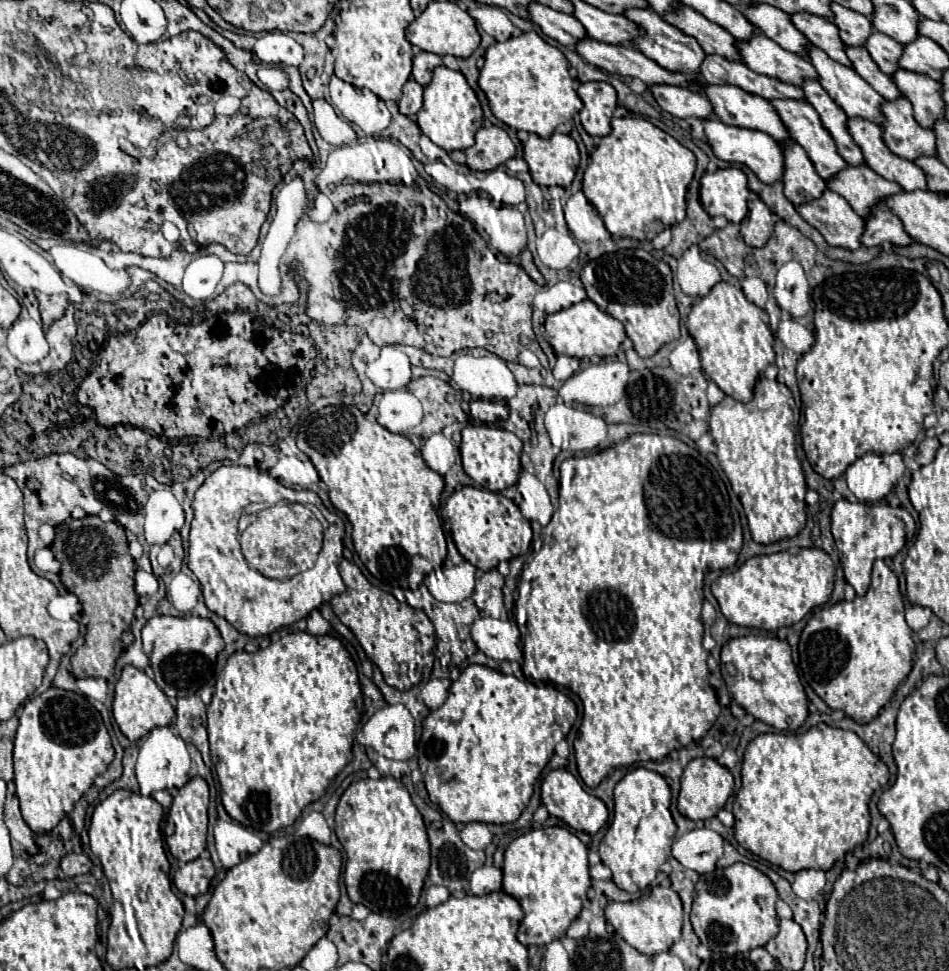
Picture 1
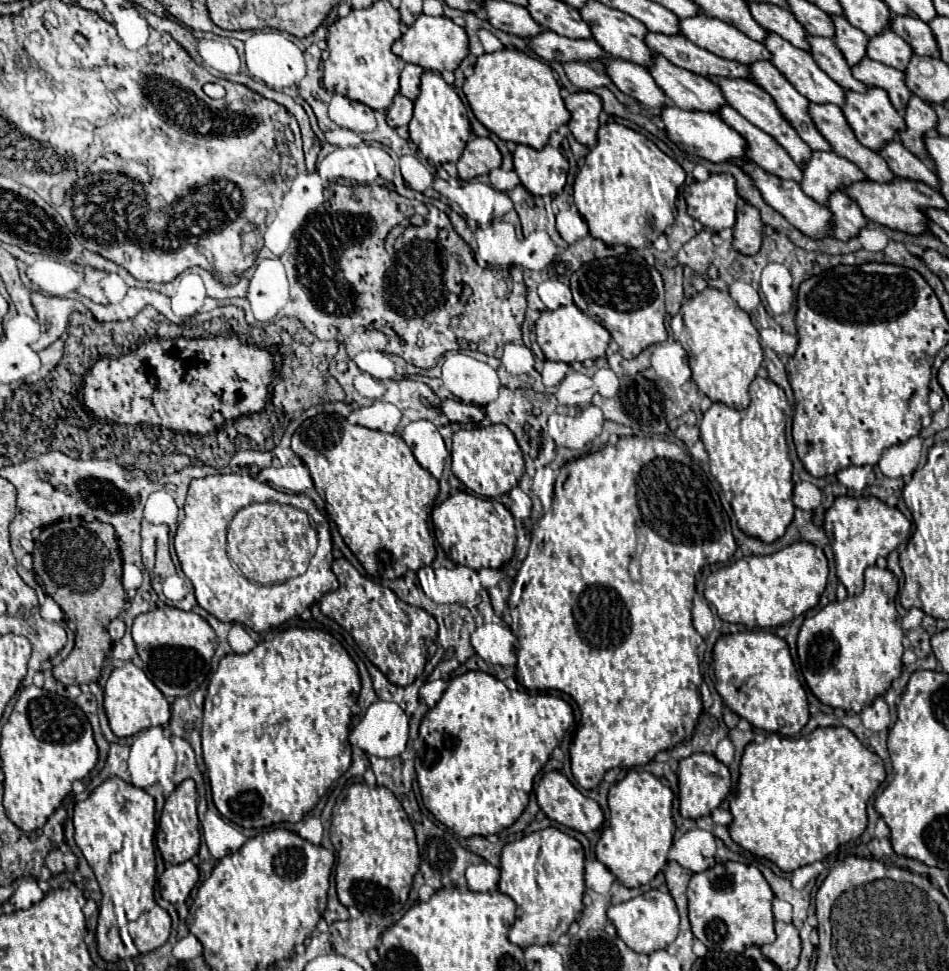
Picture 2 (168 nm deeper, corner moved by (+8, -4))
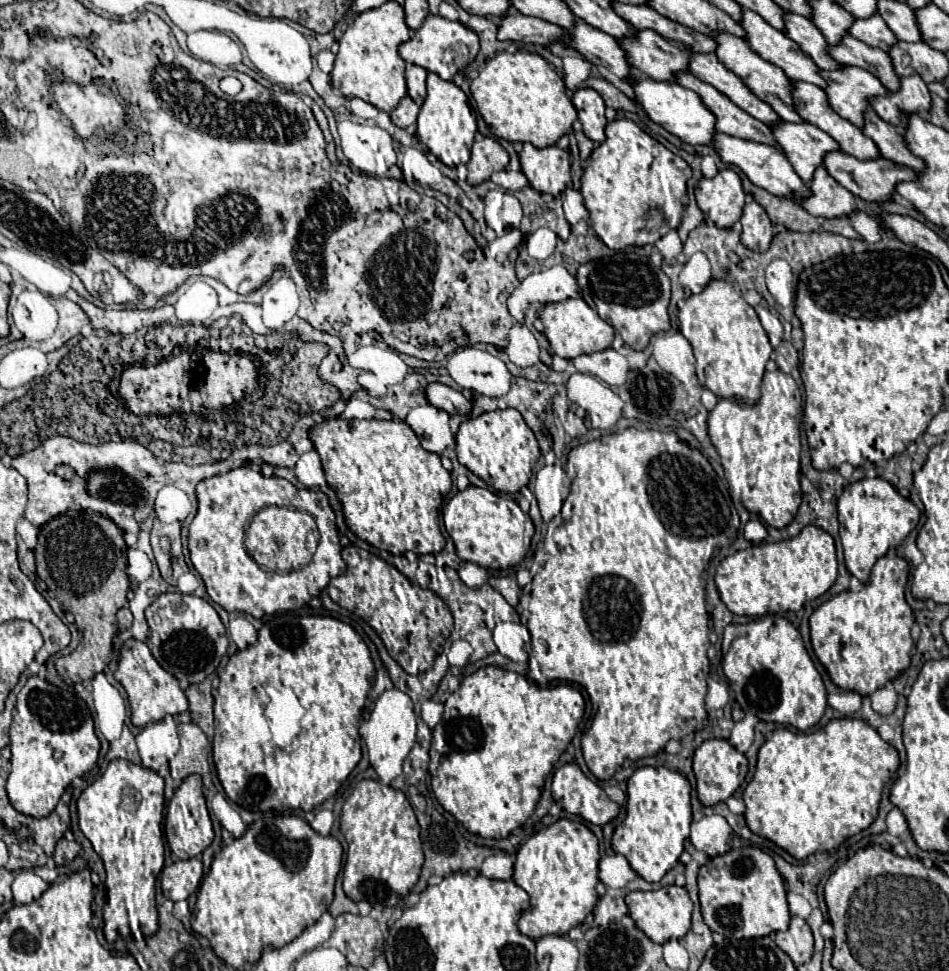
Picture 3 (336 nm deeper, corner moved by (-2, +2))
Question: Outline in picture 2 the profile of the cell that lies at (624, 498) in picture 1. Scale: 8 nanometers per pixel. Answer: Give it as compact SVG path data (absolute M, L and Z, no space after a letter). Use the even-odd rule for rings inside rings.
M619 438L617 444L605 446L597 454L587 454L561 466L555 480L555 496L551 508L537 520L531 546L519 568L508 600L512 624L511 631L518 639L516 680L528 691L559 690L569 694L579 710L581 724L569 748L571 770L577 784L585 790L595 788L609 768L633 768L651 762L657 752L671 750L675 744L691 740L697 720L703 712L703 702L699 694L701 678L700 661L697 658L699 644L703 638L691 624L691 606L696 592L695 574L707 564L729 562L735 556L735 540L731 530L725 528L723 508L715 490L711 490L709 478L699 468L699 464L677 444L653 438Z

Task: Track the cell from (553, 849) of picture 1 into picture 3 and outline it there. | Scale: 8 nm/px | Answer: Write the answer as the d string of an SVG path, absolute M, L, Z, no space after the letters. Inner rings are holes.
M567 818L557 820L545 830L531 836L515 856L513 880L521 886L529 898L531 908L519 920L519 930L529 938L541 938L549 934L563 936L571 928L581 926L587 914L597 904L597 864L599 842L597 836L583 824Z

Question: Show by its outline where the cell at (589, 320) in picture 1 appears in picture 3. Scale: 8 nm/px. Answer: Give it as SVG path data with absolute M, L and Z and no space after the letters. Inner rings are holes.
M581 296L579 298L569 298L565 302L547 304L543 308L541 320L545 324L545 336L551 344L551 354L557 354L561 358L573 360L575 356L593 354L593 352L611 348L611 344L613 344L615 330L605 320L601 320L599 314L593 308L589 308Z

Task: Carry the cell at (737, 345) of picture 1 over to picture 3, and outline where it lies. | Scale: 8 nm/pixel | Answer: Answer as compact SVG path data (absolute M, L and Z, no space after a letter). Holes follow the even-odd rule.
M711 280L701 294L689 296L679 310L679 332L689 340L695 354L699 382L719 398L755 404L761 396L761 378L771 358L769 338L739 290L725 280Z

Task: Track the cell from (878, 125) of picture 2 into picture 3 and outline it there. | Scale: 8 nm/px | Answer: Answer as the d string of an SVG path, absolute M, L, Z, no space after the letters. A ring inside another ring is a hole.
M839 66L837 70L821 70L821 76L827 82L823 92L827 94L829 106L841 118L849 120L851 124L855 124L859 128L863 126L863 112L869 108L869 98L879 96L879 94L887 94L885 86L881 86L881 82L877 82L877 78L873 74L869 74L867 70L857 70L857 66Z

